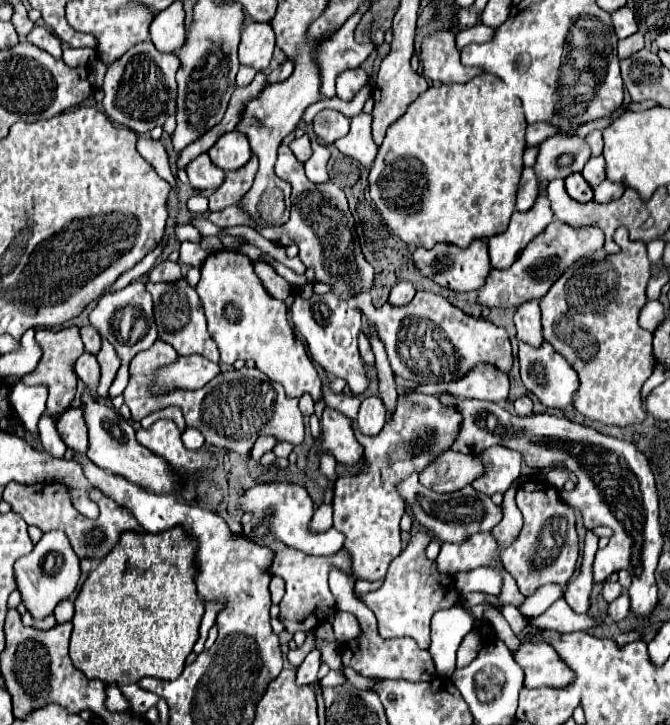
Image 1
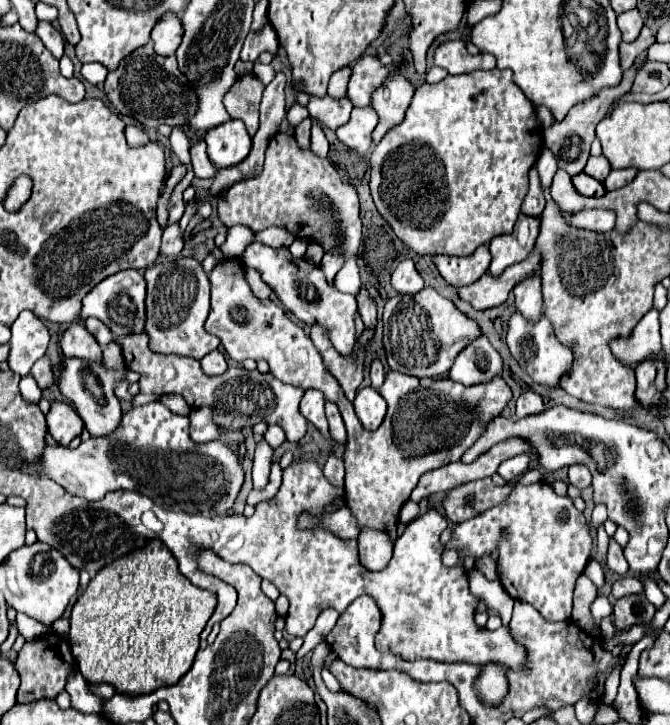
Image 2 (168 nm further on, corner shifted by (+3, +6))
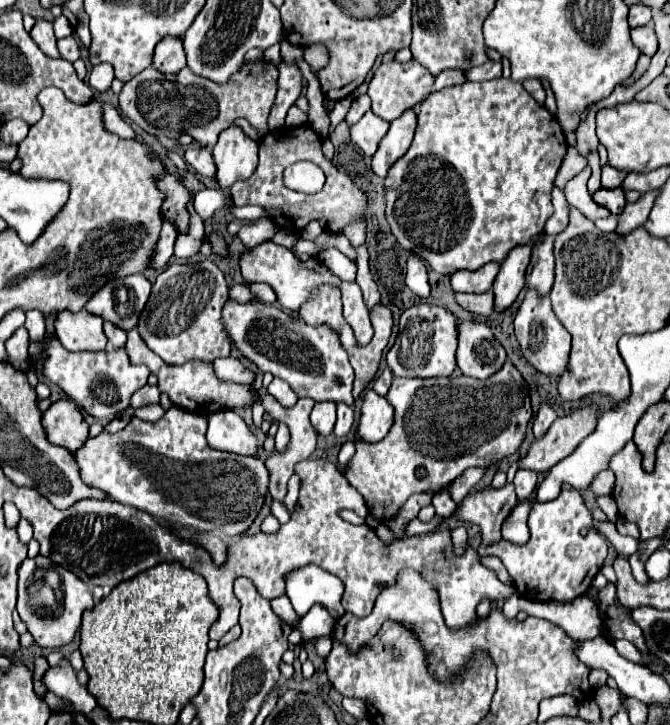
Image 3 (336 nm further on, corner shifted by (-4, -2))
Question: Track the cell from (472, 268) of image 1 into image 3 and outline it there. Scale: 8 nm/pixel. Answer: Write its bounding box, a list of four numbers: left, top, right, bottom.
[451,264,499,294]

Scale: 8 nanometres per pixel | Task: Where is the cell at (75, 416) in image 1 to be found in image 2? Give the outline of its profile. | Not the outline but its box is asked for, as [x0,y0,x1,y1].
[46,402,84,446]

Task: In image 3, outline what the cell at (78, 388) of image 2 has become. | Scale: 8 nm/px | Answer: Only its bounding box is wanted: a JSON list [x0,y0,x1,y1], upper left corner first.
[29,332,151,420]

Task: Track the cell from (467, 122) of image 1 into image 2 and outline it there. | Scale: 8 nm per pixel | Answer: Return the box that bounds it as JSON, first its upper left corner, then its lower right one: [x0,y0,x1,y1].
[370,68,542,256]

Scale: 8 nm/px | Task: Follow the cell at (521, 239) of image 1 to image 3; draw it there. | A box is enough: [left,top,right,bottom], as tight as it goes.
[493,242,533,312]

